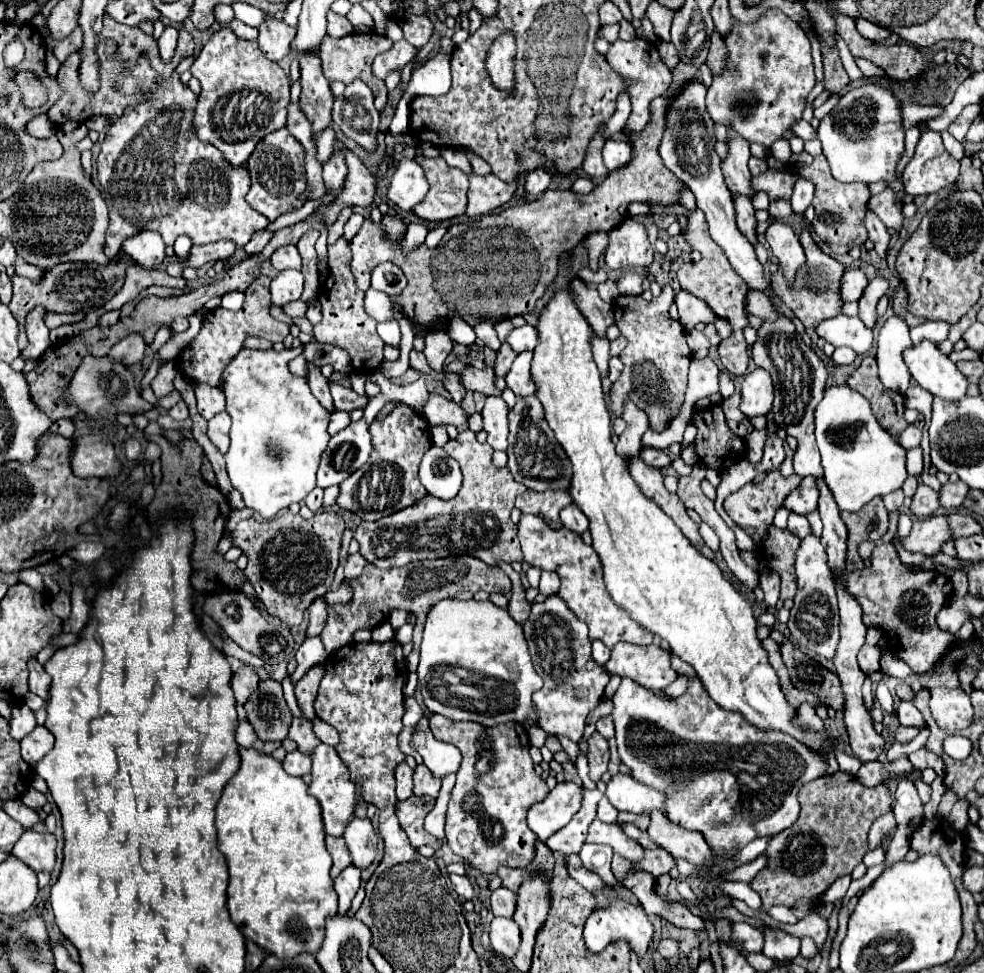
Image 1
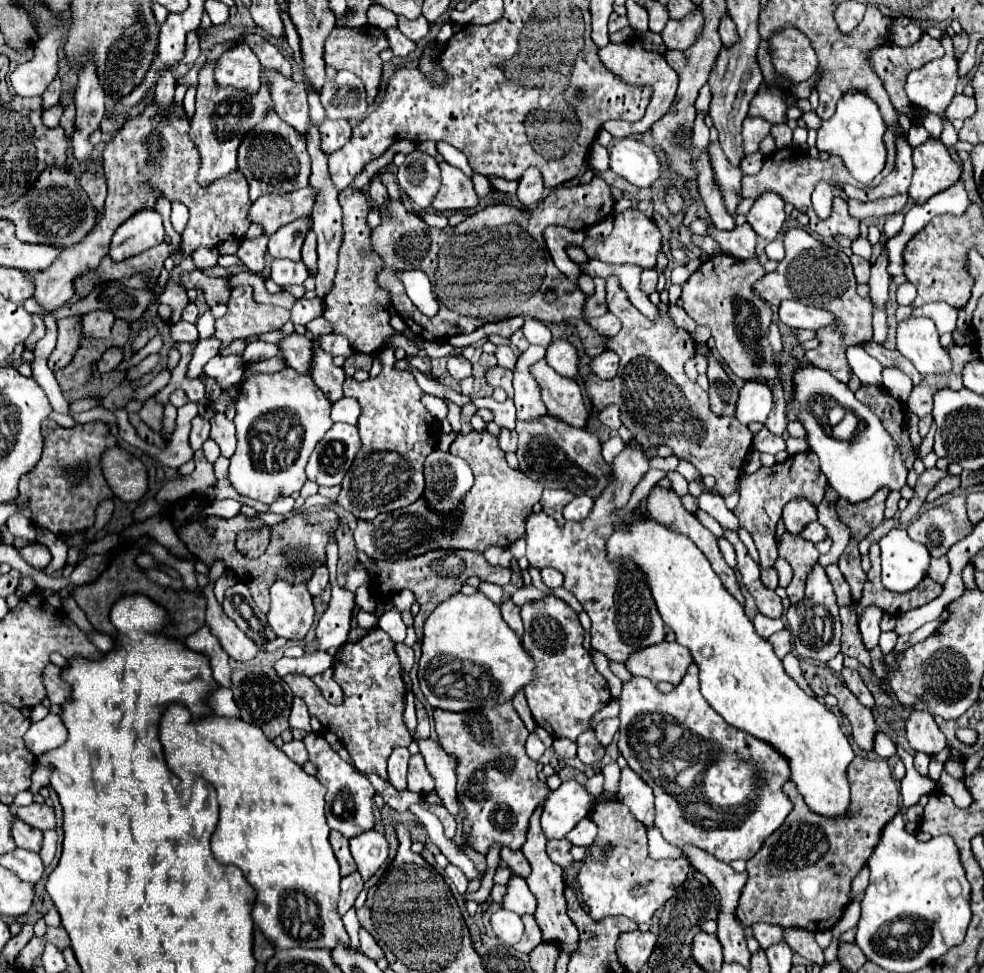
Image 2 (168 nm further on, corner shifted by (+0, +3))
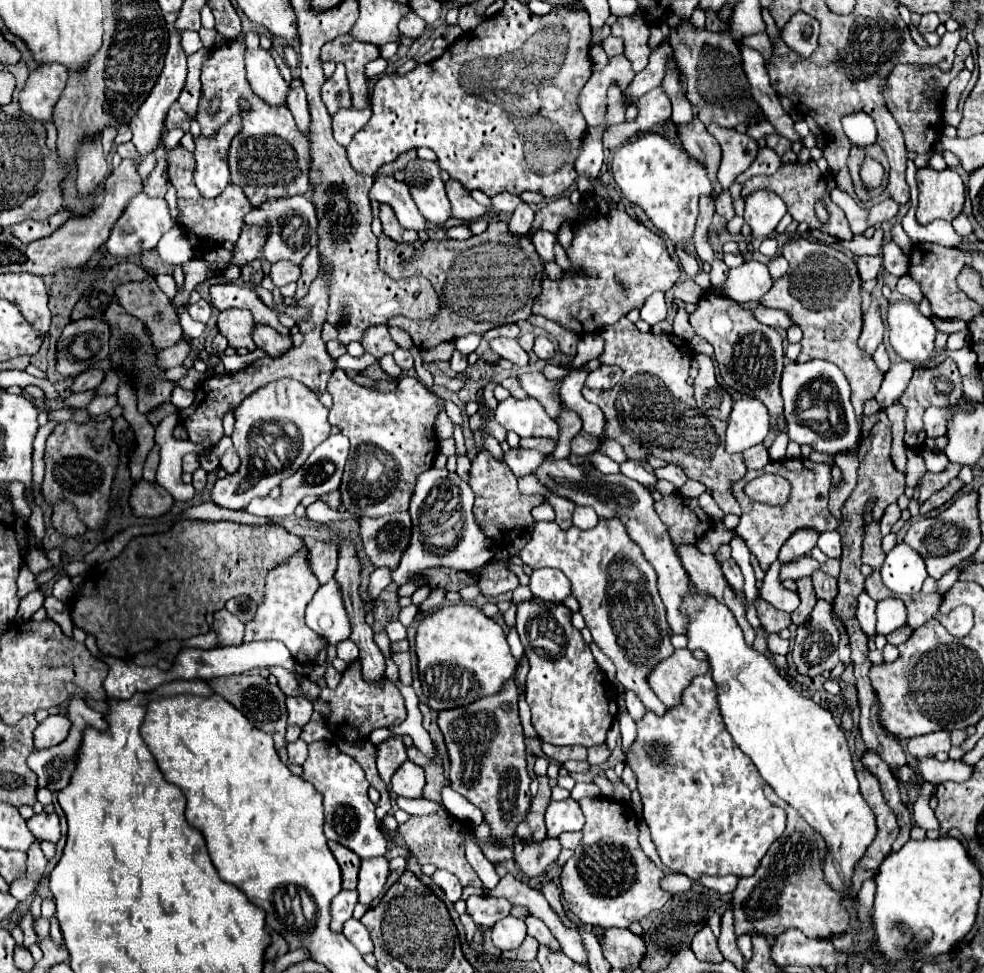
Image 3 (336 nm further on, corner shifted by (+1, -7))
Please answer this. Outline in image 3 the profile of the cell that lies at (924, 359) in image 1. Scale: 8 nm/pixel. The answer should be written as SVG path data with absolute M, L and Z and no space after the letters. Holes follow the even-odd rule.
M891 302L887 314L887 328L889 342L903 360L915 366L931 360L935 350L935 326L919 312L915 302Z

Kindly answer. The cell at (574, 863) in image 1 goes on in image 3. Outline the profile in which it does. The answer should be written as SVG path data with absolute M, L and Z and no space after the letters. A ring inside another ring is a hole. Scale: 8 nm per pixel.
M545 838L541 844L521 844L521 840L513 844L513 860L529 878L539 876L549 864L557 860L561 852L561 844L557 838Z

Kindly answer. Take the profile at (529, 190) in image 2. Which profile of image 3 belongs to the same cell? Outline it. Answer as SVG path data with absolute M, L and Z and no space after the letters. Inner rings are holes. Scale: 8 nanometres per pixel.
M521 202L515 212L513 212L513 218L509 220L509 230L517 236L525 236L529 234L529 228L531 228L531 222L533 222L533 216L535 212L531 210L531 206L527 202Z

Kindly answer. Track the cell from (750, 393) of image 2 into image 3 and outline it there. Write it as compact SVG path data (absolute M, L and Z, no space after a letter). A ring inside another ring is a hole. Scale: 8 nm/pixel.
M743 398L733 404L727 428L727 452L745 452L769 434L769 414L761 400Z

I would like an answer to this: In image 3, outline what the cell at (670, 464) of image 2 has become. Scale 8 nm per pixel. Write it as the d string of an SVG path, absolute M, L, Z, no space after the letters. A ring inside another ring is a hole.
M667 464L665 468L657 468L657 470L655 470L655 476L657 476L659 480L671 482L671 484L677 486L677 488L681 488L681 486L685 484L685 480L687 480L685 472L683 472L679 466L675 466L675 464Z

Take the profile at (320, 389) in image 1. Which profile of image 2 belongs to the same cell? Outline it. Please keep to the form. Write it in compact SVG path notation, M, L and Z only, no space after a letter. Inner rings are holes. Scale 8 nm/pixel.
M292 332L290 336L286 336L284 340L278 342L284 362L300 374L306 374L310 370L310 360L312 360L310 346L312 346L312 342L298 332Z

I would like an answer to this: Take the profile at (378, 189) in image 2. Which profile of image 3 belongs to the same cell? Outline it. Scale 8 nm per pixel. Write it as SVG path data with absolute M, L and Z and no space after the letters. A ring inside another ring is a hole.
M379 204L379 220L383 224L383 232L389 238L393 238L395 242L413 242L413 240L419 238L417 232L407 230L399 224L399 220L397 220L393 208L389 208L389 204Z

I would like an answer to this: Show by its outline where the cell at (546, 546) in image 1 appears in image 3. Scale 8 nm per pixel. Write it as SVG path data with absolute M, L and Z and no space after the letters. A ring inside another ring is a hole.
M601 518L599 524L591 530L579 530L575 526L571 526L569 530L561 530L555 522L537 522L531 532L531 540L521 550L519 558L533 570L551 566L559 568L569 578L571 596L577 598L581 606L585 626L589 628L593 642L601 648L601 652L613 660L617 668L617 680L627 690L633 690L647 706L647 710L653 710L661 716L665 712L665 704L647 686L645 676L649 674L649 670L655 668L657 662L673 654L673 646L669 642L669 624L665 618L665 606L657 592L657 572L647 562L641 548L629 538L625 524L621 524L619 518Z

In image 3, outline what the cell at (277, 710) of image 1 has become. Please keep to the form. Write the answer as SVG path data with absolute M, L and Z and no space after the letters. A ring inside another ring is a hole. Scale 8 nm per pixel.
M239 674L239 676L225 676L211 680L209 686L215 694L223 696L227 702L231 702L239 712L245 714L245 718L259 730L269 732L275 740L275 748L285 746L285 728L287 728L287 706L285 706L285 694L275 684L269 684L265 676L261 674Z

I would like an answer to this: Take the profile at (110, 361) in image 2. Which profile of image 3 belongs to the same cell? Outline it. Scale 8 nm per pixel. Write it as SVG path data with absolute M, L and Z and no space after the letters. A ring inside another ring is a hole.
M95 368L95 370L85 370L81 372L75 382L73 382L73 392L83 392L83 390L91 390L97 388L101 384L101 380L105 378L105 372Z

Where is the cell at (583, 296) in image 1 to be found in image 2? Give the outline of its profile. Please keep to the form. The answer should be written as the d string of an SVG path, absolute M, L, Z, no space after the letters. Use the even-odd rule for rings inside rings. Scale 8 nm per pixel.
M548 226L544 230L544 240L546 240L546 246L548 246L548 252L556 264L556 268L560 272L566 274L568 280L572 280L574 284L578 282L578 276L580 276L580 270L578 270L578 264L574 264L568 254L566 254L566 244L582 244L584 242L584 232L574 232L574 230L566 230L564 226Z

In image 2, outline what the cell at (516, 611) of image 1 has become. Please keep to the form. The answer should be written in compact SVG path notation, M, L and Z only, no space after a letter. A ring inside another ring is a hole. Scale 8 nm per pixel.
M504 602L500 608L502 608L502 616L504 616L504 620L506 620L506 622L510 624L510 628L522 638L524 628L522 628L522 618L520 618L520 608L514 606L512 602Z

